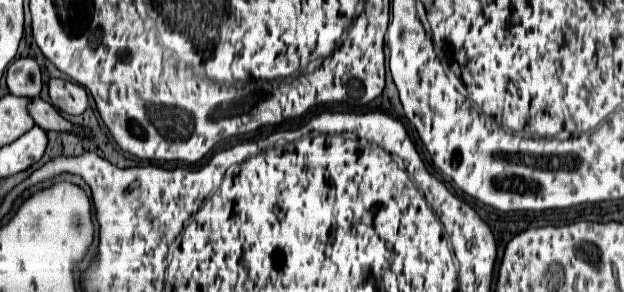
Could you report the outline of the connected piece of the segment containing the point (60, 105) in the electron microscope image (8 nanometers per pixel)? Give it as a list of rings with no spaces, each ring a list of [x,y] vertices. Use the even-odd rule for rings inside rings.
[[[53,78],[49,82],[49,96],[51,96],[51,104],[69,116],[83,114],[89,106],[87,90],[71,80]]]

